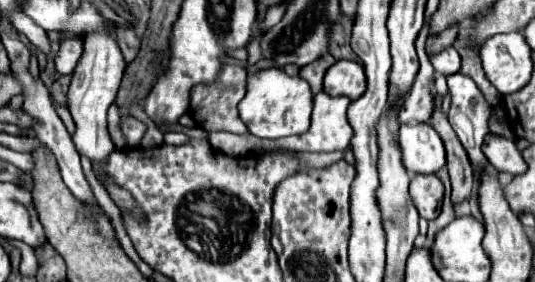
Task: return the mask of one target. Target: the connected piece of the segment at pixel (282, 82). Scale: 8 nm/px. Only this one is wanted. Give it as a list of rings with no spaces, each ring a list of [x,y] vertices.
[[[267,68],[247,78],[247,94],[239,102],[239,116],[247,124],[249,132],[259,138],[279,140],[293,134],[305,134],[309,130],[311,110],[313,110],[313,92],[311,86],[299,76],[291,78],[283,70]]]

